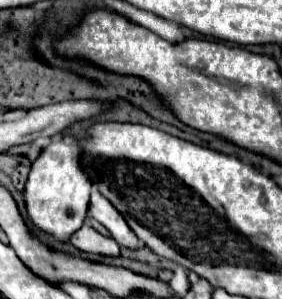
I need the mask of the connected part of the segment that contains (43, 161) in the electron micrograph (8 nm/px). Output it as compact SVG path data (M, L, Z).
M54 137L52 143L34 161L26 181L24 201L26 215L32 227L52 235L60 243L68 243L70 235L82 227L90 201L90 181L80 167L80 143L64 137Z

